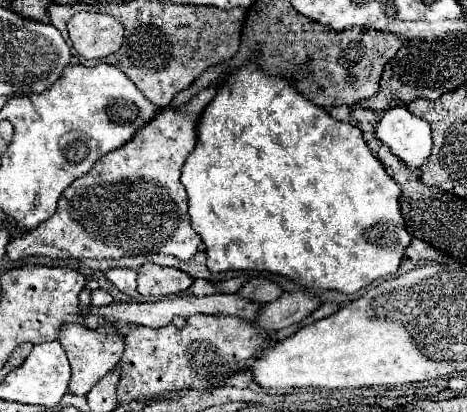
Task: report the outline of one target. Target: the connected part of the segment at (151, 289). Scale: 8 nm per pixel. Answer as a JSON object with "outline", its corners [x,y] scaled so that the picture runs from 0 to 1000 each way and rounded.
{"outline":[[[310,638],[298,648],[293,711],[302,721],[366,721],[405,701],[413,677],[370,648]]]}

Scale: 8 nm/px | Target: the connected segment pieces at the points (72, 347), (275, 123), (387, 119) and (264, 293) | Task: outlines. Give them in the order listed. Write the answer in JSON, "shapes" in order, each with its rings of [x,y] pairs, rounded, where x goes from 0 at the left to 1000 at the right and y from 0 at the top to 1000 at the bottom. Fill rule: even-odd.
{"shapes":[[[[161,784],[139,789],[131,799],[126,833],[135,837],[135,847],[143,857],[143,871],[152,881],[152,896],[156,896],[148,949],[161,954],[161,959],[186,959],[195,949],[195,939],[255,881],[255,871],[268,852],[268,828],[263,828],[263,813],[255,803],[212,808],[212,803],[195,803],[186,794],[161,789]]],[[[529,158],[499,172],[473,201],[478,201],[478,216],[469,216],[460,245],[452,245],[452,255],[443,255],[443,265],[430,279],[426,337],[422,337],[426,347],[418,352],[418,367],[405,376],[400,396],[392,400],[392,430],[388,430],[388,444],[396,449],[405,473],[409,546],[439,590],[448,658],[452,663],[576,658],[589,667],[610,667],[623,682],[640,687],[645,697],[657,697],[670,706],[704,701],[704,706],[726,706],[739,716],[764,711],[769,701],[786,697],[803,677],[842,667],[854,653],[867,604],[880,590],[880,570],[872,566],[867,536],[854,517],[854,454],[846,454],[846,439],[837,439],[816,391],[790,367],[786,347],[777,342],[773,313],[713,289],[696,265],[666,255],[666,245],[657,245],[645,226],[632,226],[632,216],[615,206],[615,197],[597,197],[597,187],[572,187],[567,177],[555,177],[546,158]]],[[[872,260],[833,265],[803,303],[803,333],[872,405],[897,415],[923,371],[923,308],[910,289],[889,284]]],[[[537,677],[507,706],[507,716],[563,740],[563,735],[576,735],[576,731],[589,731],[593,721],[602,721],[602,701],[597,701],[597,692],[589,692],[572,677]]]]}

